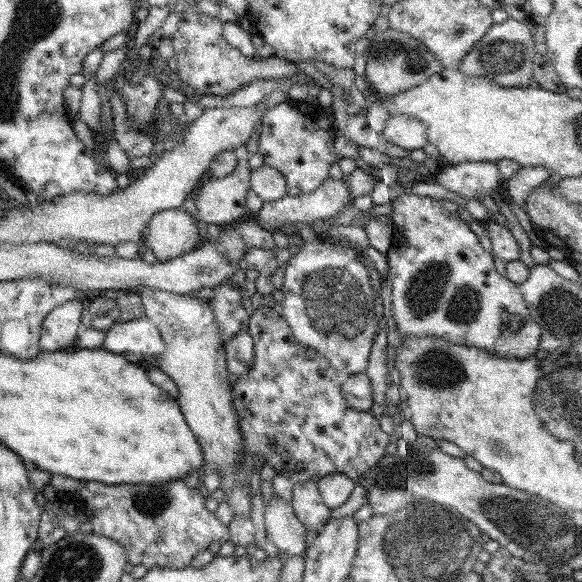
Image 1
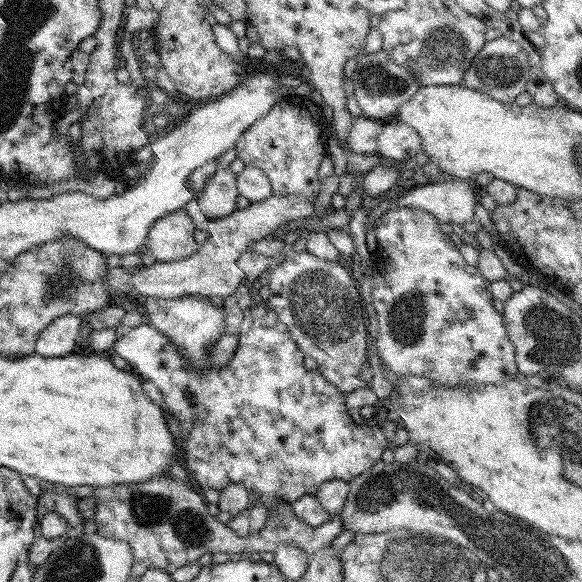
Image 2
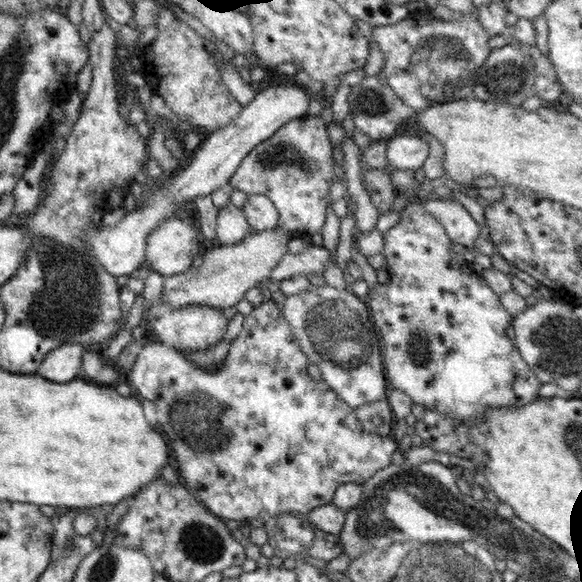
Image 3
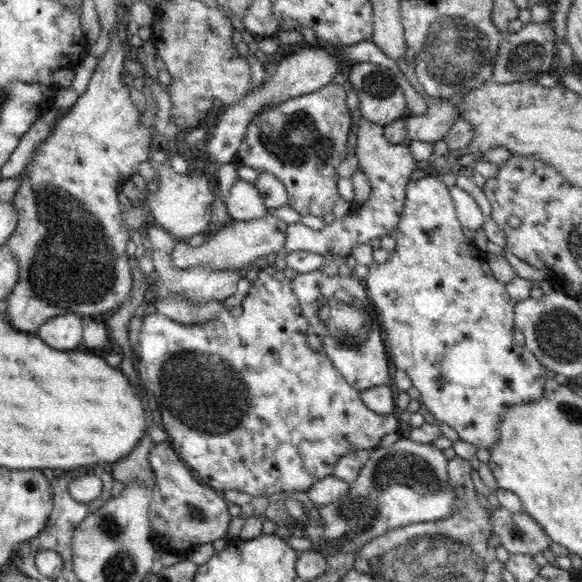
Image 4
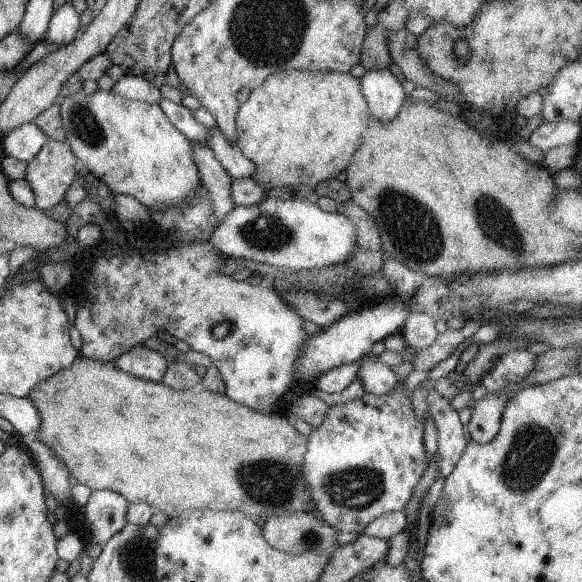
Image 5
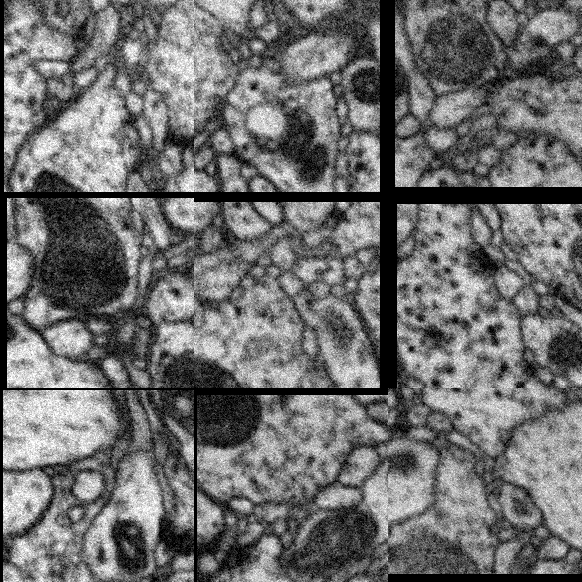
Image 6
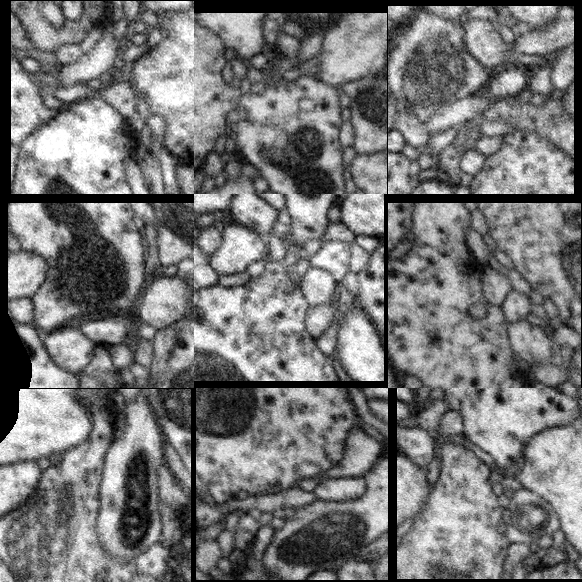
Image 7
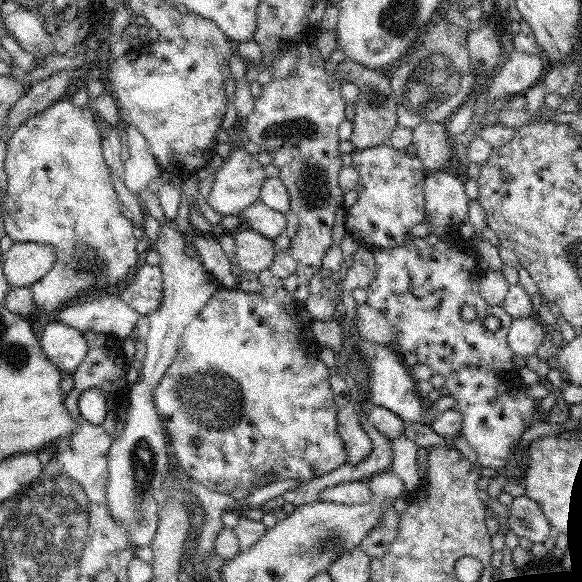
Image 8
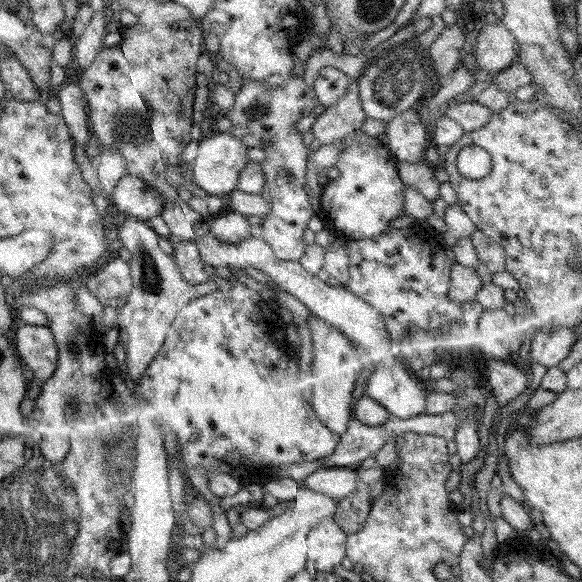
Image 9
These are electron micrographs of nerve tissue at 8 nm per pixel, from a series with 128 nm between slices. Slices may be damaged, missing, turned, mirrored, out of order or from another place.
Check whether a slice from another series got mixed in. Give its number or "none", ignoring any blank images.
5

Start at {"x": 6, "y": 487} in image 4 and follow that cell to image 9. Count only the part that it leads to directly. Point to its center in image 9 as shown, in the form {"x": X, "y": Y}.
{"x": 7, "y": 457}

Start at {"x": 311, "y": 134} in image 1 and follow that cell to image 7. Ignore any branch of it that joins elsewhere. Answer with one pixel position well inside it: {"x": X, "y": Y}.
{"x": 311, "y": 184}

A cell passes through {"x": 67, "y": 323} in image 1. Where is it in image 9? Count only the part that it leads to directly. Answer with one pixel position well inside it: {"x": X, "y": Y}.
{"x": 34, "y": 344}

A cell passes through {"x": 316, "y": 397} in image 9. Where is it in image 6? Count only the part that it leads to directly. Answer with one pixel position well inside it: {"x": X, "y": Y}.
{"x": 362, "y": 461}

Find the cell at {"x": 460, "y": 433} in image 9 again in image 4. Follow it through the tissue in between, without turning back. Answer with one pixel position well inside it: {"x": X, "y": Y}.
{"x": 446, "y": 321}

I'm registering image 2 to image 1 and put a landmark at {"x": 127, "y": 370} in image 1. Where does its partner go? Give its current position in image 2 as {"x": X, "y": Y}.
{"x": 122, "y": 376}

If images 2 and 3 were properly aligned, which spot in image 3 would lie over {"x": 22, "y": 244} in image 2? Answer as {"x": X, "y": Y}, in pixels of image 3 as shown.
{"x": 19, "y": 269}

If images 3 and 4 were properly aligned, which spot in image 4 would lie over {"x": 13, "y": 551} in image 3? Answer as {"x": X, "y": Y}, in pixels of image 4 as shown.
{"x": 7, "y": 513}

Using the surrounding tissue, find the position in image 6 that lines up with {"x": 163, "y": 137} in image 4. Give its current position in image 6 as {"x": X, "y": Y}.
{"x": 166, "y": 135}

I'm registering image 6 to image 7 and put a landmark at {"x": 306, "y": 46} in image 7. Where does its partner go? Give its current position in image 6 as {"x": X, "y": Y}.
{"x": 299, "y": 30}

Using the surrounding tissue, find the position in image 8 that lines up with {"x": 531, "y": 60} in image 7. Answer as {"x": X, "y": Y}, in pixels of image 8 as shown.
{"x": 539, "y": 55}

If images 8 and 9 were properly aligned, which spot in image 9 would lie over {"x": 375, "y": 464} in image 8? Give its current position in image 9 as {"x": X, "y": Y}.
{"x": 354, "y": 447}

